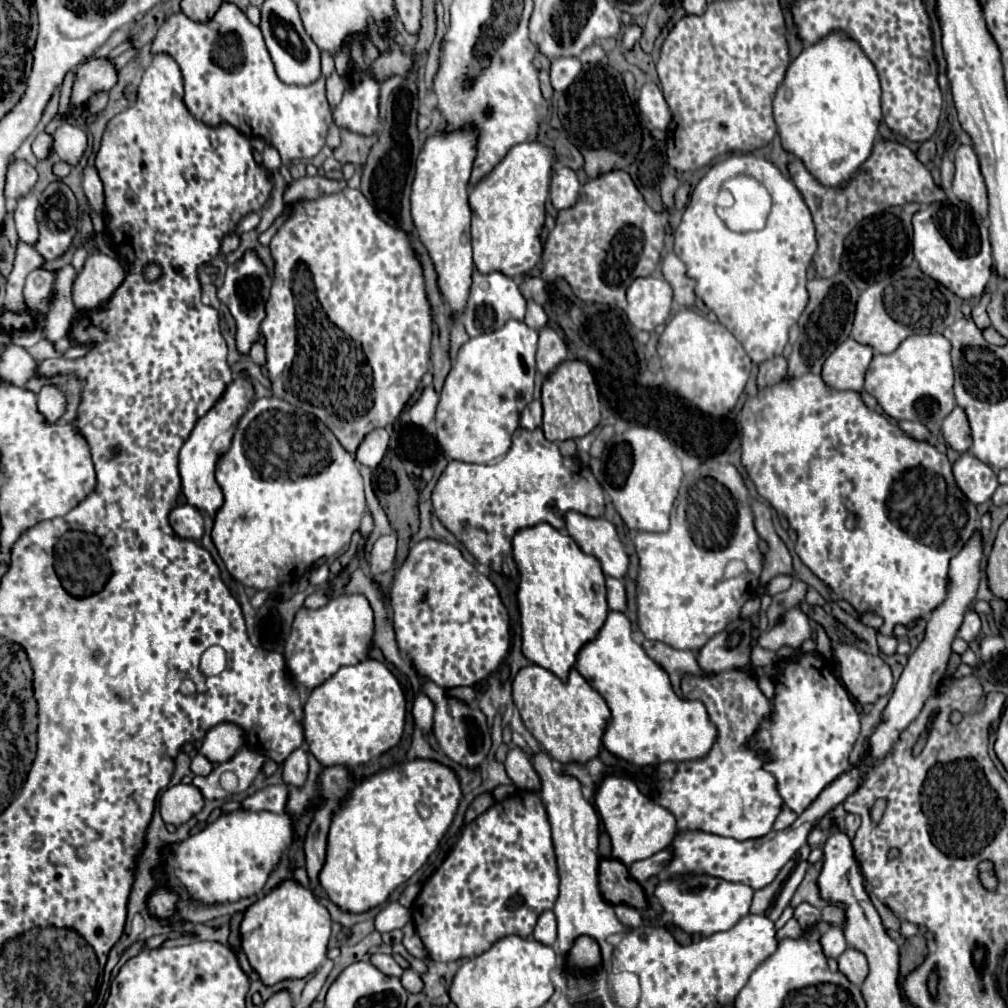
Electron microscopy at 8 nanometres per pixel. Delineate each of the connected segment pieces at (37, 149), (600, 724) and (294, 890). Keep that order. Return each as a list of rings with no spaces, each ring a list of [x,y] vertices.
[[[40,134],[40,136],[36,136],[36,140],[34,140],[34,144],[32,144],[32,152],[34,152],[34,156],[38,158],[38,160],[44,160],[44,158],[48,158],[48,154],[50,154],[50,150],[52,150],[52,136],[48,136],[48,134]]]
[[[538,664],[524,666],[512,682],[512,698],[530,734],[558,762],[586,762],[600,752],[602,734],[610,718],[604,698],[572,668],[566,682]]]
[[[282,880],[272,892],[246,908],[240,922],[242,950],[268,986],[286,978],[304,978],[326,960],[332,920],[326,906],[300,882]]]

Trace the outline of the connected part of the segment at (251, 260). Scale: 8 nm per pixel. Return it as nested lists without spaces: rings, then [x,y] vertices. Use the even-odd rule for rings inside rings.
[[[248,250],[242,260],[234,262],[228,266],[226,270],[226,280],[222,284],[222,288],[218,290],[218,298],[228,306],[230,314],[234,316],[236,322],[236,348],[238,354],[242,358],[248,358],[248,352],[252,348],[252,344],[258,342],[260,338],[260,324],[266,316],[266,300],[270,296],[270,288],[272,288],[272,276],[268,274],[264,262],[260,260],[260,256],[254,250]]]

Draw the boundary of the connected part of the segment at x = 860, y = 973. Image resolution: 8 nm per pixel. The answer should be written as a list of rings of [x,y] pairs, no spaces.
[[[848,948],[840,958],[838,958],[838,966],[840,966],[840,972],[856,986],[860,986],[866,976],[868,976],[868,962],[866,962],[866,956],[860,952],[860,950],[854,950],[854,948]]]

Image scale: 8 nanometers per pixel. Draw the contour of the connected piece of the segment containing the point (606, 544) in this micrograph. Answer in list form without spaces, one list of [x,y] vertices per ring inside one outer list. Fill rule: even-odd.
[[[566,512],[566,532],[586,554],[600,560],[604,574],[624,578],[628,556],[612,522],[606,518],[590,518],[580,512]]]

